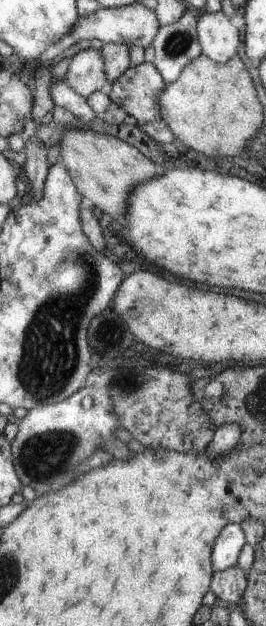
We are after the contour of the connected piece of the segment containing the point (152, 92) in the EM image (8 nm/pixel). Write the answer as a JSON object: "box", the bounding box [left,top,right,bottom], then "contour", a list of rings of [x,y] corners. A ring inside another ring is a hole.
{"box":[107,61,175,142],"contour":[[[144,61],[142,64],[128,67],[114,82],[109,84],[107,94],[112,103],[121,106],[128,115],[137,120],[137,125],[156,142],[172,142],[175,136],[172,130],[164,122],[160,114],[160,107],[157,101],[161,90],[167,82],[162,78],[161,72],[153,65]]]}

